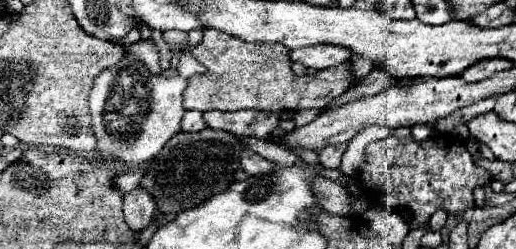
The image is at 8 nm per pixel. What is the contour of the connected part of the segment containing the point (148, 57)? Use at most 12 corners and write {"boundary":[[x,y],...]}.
{"boundary":[[148,41],[126,47],[152,73],[158,71],[158,49]]}

